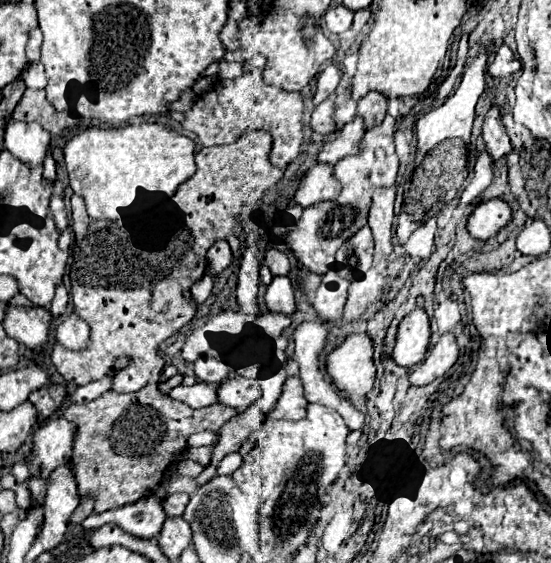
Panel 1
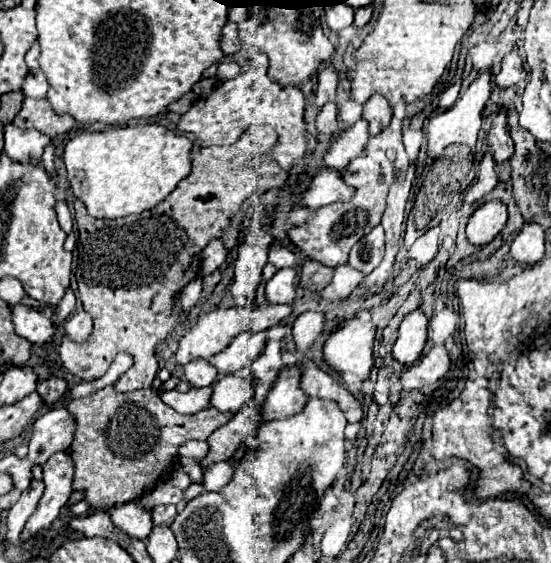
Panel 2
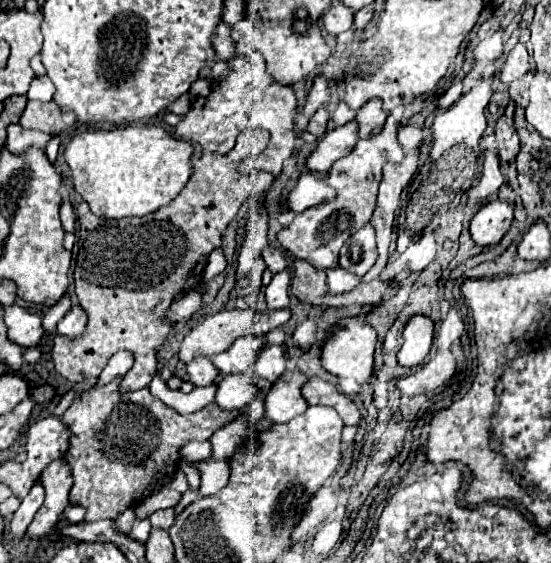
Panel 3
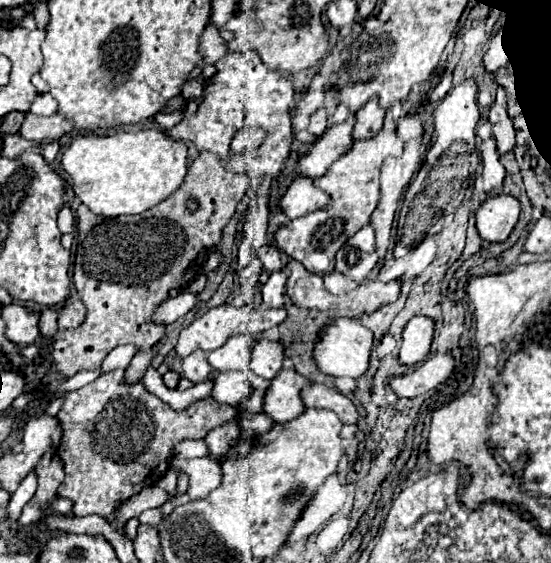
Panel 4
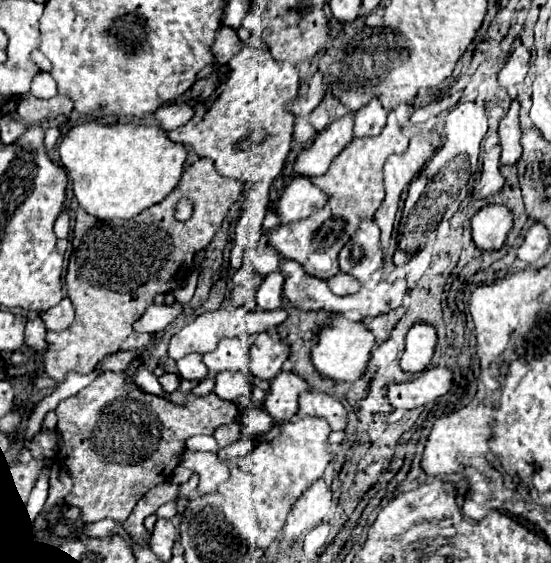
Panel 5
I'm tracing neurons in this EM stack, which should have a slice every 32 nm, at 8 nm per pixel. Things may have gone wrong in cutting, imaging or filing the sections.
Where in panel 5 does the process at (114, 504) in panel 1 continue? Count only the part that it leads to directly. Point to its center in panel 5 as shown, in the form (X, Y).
(120, 441)

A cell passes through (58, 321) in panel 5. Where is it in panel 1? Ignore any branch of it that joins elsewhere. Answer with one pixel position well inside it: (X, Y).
(75, 334)

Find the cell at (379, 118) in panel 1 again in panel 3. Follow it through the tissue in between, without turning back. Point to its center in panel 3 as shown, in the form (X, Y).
(371, 119)

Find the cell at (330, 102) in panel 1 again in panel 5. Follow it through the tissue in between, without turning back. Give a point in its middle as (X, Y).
(321, 115)

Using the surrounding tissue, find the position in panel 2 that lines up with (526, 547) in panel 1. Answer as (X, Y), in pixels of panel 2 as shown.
(521, 556)

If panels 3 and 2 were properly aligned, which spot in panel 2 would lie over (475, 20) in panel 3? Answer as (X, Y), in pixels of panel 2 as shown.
(470, 24)

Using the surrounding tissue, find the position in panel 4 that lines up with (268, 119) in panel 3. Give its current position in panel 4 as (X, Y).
(266, 116)

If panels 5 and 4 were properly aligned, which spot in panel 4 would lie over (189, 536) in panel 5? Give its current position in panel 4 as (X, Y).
(171, 545)

